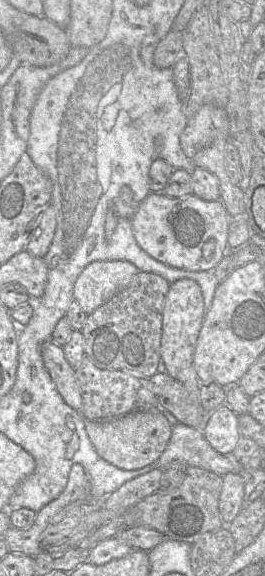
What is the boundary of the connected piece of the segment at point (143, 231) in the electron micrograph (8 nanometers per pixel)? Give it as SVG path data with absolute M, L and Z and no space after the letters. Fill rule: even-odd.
M149 192L145 199L137 205L131 218L131 227L138 246L152 258L168 266L187 271L213 271L229 250L227 244L229 218L220 199L205 201L193 194L171 198L162 192ZM209 239L214 240L215 248L212 257L205 259L201 249L202 245Z

